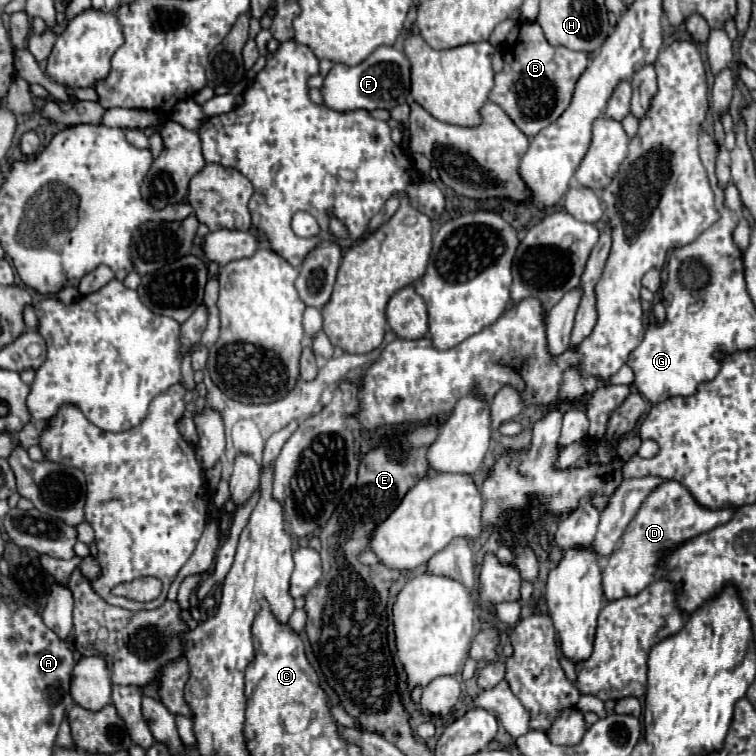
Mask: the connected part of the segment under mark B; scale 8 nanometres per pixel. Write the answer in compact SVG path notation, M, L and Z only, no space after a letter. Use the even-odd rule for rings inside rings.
M523 20L511 28L503 44L503 58L505 66L495 74L495 86L507 90L501 100L503 110L525 136L535 136L565 112L565 108L571 104L575 82L589 62L585 52L575 52L565 46L551 46L537 22ZM539 90L543 90L545 96L541 96Z

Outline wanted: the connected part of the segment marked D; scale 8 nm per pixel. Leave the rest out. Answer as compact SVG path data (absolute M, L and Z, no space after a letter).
M663 480L659 486L655 486L655 490L651 490L651 494L641 504L639 512L635 514L635 518L631 520L631 524L627 526L621 538L621 546L607 558L603 570L605 598L607 600L623 598L627 594L637 594L639 590L649 586L659 576L663 568L663 556L667 552L727 522L733 516L733 512L735 512L733 508L717 510L717 512L705 510L693 500L693 496L685 486L681 486L675 480L667 480L667 482Z

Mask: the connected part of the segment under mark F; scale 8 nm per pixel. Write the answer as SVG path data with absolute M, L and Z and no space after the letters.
M381 46L357 66L335 64L325 78L323 96L325 96L325 106L333 110L355 110L355 108L391 110L393 106L403 104L407 100L409 86L411 84L409 84L407 56L401 50L395 50L393 46Z

